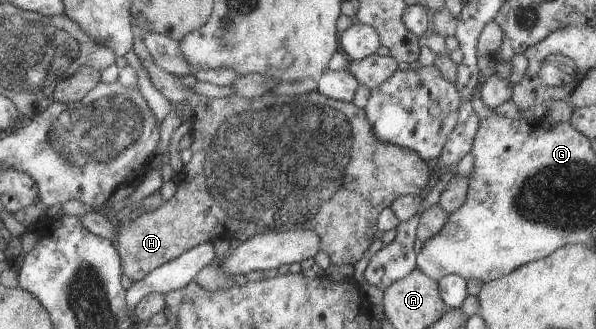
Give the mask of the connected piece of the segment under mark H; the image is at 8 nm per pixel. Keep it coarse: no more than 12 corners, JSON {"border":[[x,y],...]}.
{"border":[[318,91],[192,93],[172,198],[117,224],[131,281],[200,243],[310,229],[354,264],[433,170]]}

